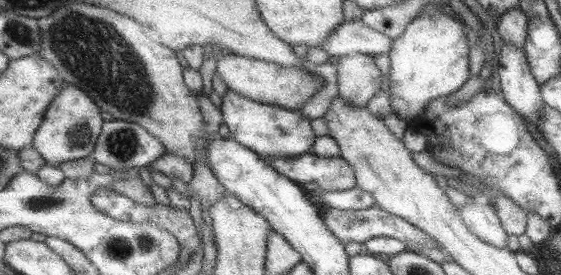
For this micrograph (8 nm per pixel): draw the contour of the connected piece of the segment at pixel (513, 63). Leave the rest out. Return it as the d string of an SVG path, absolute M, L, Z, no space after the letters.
M503 43L498 56L496 74L500 82L501 97L506 104L536 127L543 102L539 84L527 64L524 48Z

